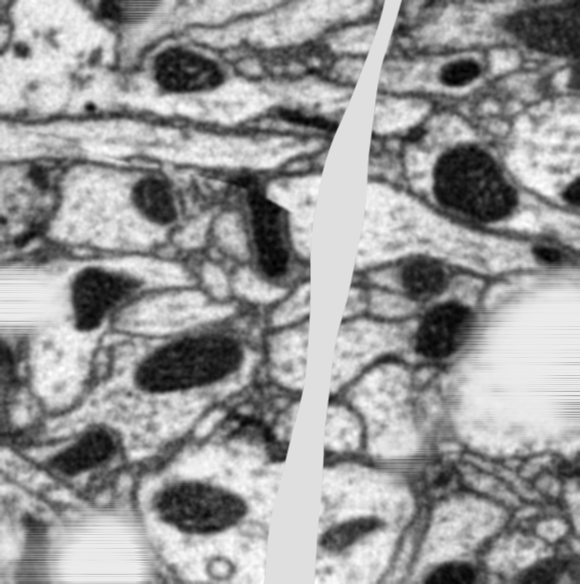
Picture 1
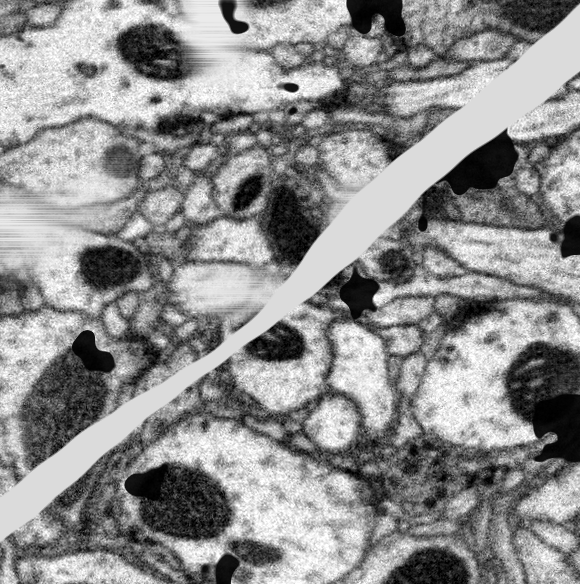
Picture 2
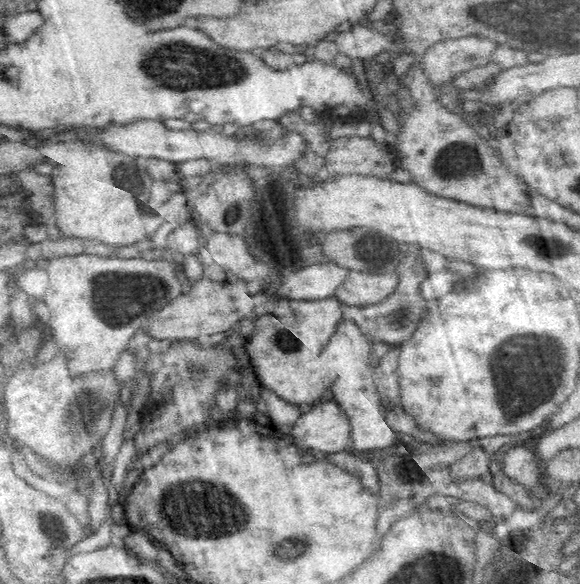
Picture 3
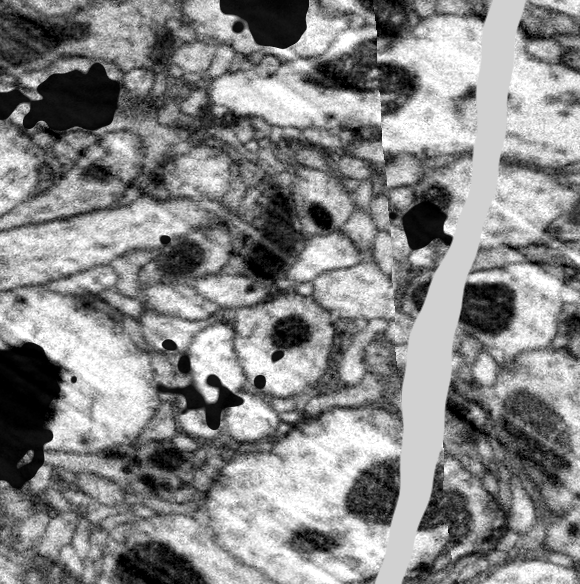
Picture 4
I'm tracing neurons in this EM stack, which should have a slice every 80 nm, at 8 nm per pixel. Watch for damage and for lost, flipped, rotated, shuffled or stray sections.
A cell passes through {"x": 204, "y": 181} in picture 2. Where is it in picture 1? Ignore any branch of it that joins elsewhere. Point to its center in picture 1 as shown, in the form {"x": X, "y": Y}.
{"x": 216, "y": 282}

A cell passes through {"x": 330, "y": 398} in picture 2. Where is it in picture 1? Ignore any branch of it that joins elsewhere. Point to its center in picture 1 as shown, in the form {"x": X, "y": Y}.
{"x": 336, "y": 429}

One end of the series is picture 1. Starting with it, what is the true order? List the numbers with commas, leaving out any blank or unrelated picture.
1, 3, 4, 2

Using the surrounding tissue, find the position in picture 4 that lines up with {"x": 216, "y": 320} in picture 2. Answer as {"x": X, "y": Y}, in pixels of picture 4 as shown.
{"x": 340, "y": 321}

